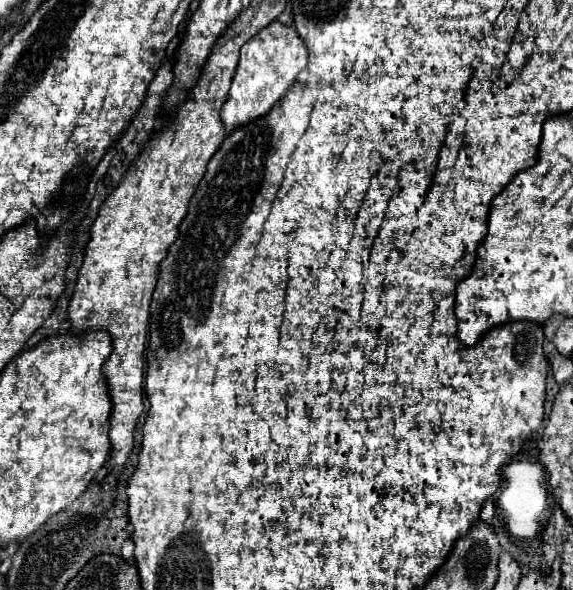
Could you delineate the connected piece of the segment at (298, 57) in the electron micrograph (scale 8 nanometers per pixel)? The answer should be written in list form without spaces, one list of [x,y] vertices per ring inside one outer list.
[[[273,21],[271,25],[261,29],[241,47],[241,57],[233,77],[233,85],[221,109],[221,119],[225,123],[225,129],[233,131],[237,125],[245,125],[251,119],[265,115],[275,105],[275,101],[279,101],[285,95],[295,77],[301,71],[305,71],[305,65],[307,65],[307,47],[293,25]]]

